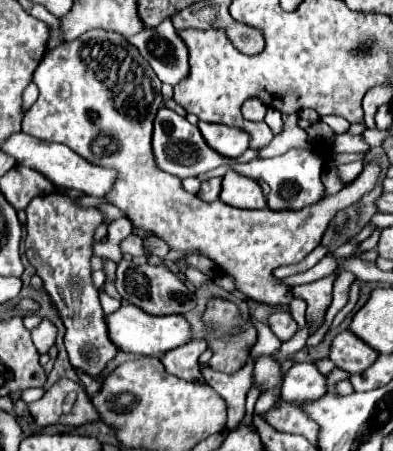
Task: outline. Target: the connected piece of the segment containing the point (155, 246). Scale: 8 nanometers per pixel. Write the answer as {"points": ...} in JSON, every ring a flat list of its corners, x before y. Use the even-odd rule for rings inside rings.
{"points":[[151,236,143,240,144,247,148,248,149,252,153,256,164,257,170,251,169,246,156,236]]}

